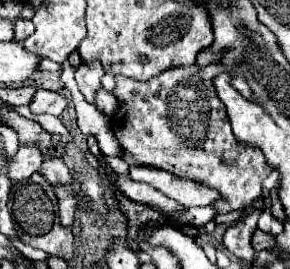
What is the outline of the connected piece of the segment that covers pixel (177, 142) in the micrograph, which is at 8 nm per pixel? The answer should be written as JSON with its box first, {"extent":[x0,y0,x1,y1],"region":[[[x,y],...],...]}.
{"extent":[111,63,271,213],"region":[[[211,63],[203,69],[199,69],[197,65],[175,67],[149,81],[117,77],[115,95],[119,99],[119,109],[111,117],[111,129],[119,139],[125,161],[129,165],[151,165],[179,177],[195,179],[197,183],[207,183],[207,187],[215,187],[215,191],[223,195],[223,199],[215,203],[215,211],[229,213],[229,211],[249,209],[253,205],[253,201],[261,195],[261,183],[271,173],[271,169],[267,167],[261,151],[253,147],[245,147],[235,141],[225,113],[225,105],[217,97],[215,87],[211,83],[213,77],[219,75],[219,71],[223,71],[223,67]]]}

